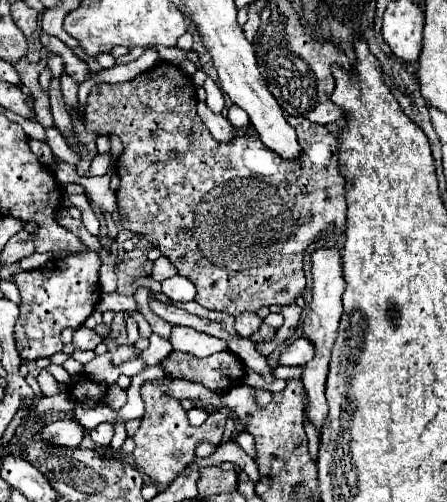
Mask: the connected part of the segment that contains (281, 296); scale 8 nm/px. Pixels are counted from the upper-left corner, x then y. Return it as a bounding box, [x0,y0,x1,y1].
[86,62,346,316]

